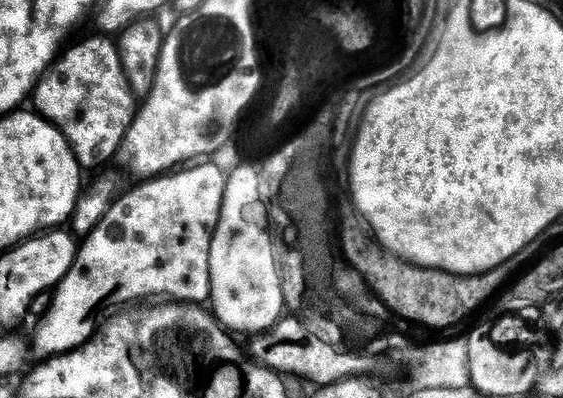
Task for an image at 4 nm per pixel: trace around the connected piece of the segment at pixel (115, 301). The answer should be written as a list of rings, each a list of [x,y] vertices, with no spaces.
[[[197,162],[194,163],[192,166],[185,166],[182,167],[180,170],[173,170],[170,171],[168,174],[159,176],[156,178],[149,178],[146,179],[144,182],[138,183],[141,184],[138,186],[138,188],[133,188],[130,190],[129,193],[118,195],[117,199],[114,200],[113,205],[109,207],[107,210],[107,214],[103,218],[103,222],[99,222],[99,226],[95,226],[95,230],[91,233],[89,233],[88,236],[84,237],[83,243],[78,247],[77,249],[77,257],[75,258],[75,262],[71,266],[71,270],[69,271],[66,276],[61,280],[61,283],[57,285],[55,291],[52,293],[53,296],[53,305],[49,308],[49,313],[46,314],[45,317],[41,320],[41,325],[37,328],[37,333],[33,336],[33,344],[31,340],[31,348],[34,353],[37,352],[39,355],[41,355],[41,358],[52,358],[55,356],[62,356],[65,352],[73,352],[77,348],[82,348],[84,344],[89,343],[90,340],[94,339],[96,337],[103,321],[108,317],[110,314],[116,313],[118,310],[124,309],[126,306],[133,306],[136,305],[138,302],[145,302],[148,300],[145,300],[148,298],[148,296],[161,296],[157,298],[164,298],[166,301],[169,302],[180,302],[182,304],[195,304],[200,305],[202,302],[209,300],[209,291],[211,290],[211,242],[213,241],[213,231],[217,228],[217,223],[219,222],[219,218],[221,216],[221,207],[224,204],[224,194],[225,194],[225,185],[226,185],[226,177],[227,172],[226,169],[221,169],[219,165],[213,164],[217,162]]]

